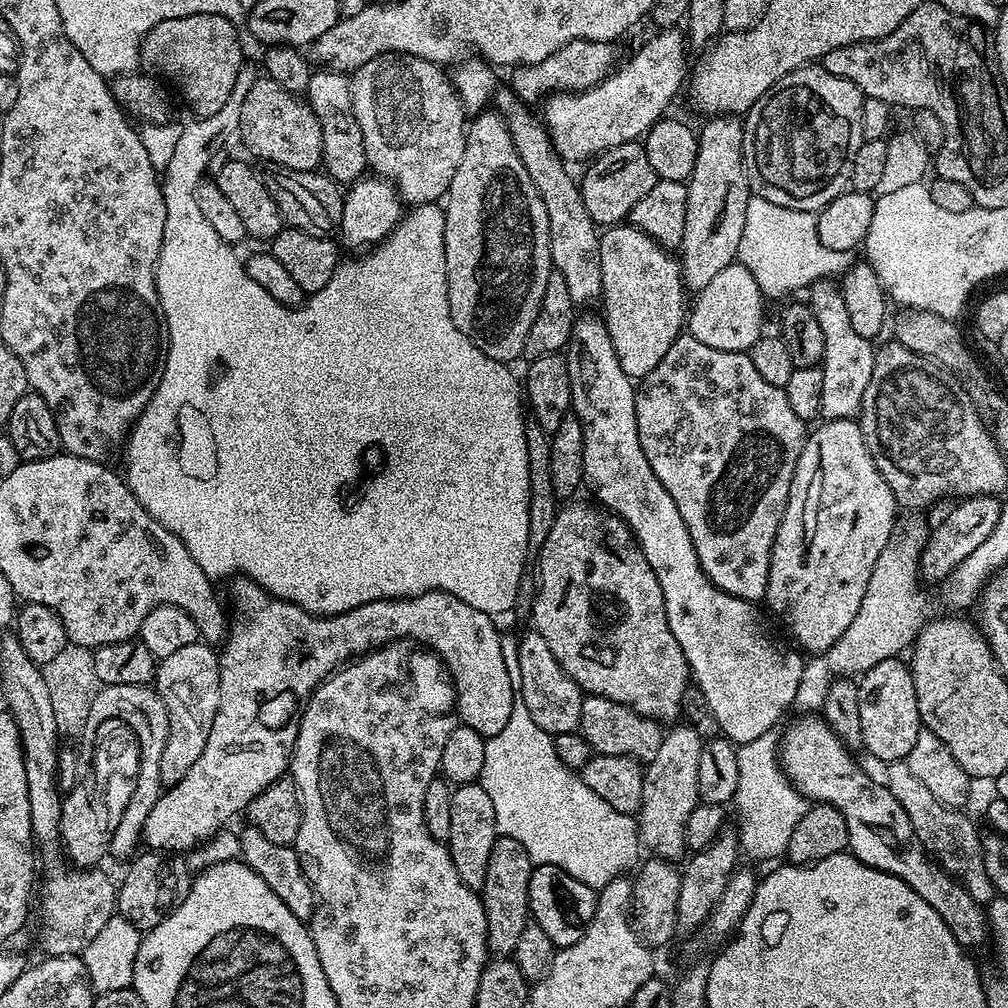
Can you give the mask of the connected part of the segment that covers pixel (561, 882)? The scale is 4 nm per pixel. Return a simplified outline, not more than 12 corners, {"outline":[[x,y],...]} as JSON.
{"outline":[[558,866],[530,874],[528,911],[557,949],[596,913],[597,889]]}

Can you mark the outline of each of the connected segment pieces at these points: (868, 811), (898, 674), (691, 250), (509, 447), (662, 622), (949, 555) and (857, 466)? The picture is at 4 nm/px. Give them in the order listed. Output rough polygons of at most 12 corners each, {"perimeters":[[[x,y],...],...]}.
{"perimeters":[[[816,714],[779,737],[809,801],[846,818],[848,848],[938,910],[965,950],[985,905],[924,851],[898,798]],[[883,660],[858,680],[863,751],[910,754],[922,730],[911,667]],[[744,126],[698,132],[678,249],[701,292],[738,257],[750,189]],[[139,129],[168,357],[126,483],[313,616],[530,555],[521,381],[417,204],[297,308]],[[561,507],[534,630],[581,692],[675,721],[690,673],[628,525]],[[968,496],[923,543],[920,574],[945,581],[986,542],[1002,504]],[[855,419],[807,433],[767,611],[830,651],[898,528]]]}

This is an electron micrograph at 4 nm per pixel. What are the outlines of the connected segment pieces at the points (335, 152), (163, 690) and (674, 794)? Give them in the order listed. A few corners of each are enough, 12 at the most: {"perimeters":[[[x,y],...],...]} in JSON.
{"perimeters":[[[313,71],[322,168],[351,186],[368,168],[347,72]],[[203,642],[156,665],[168,715],[160,783],[186,778],[206,750],[220,658]],[[665,731],[644,768],[643,847],[685,855],[705,737]]]}

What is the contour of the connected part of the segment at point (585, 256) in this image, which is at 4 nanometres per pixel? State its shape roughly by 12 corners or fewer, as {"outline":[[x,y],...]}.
{"outline":[[513,91],[495,107],[546,206],[553,269],[602,296],[600,232],[577,177]]}

